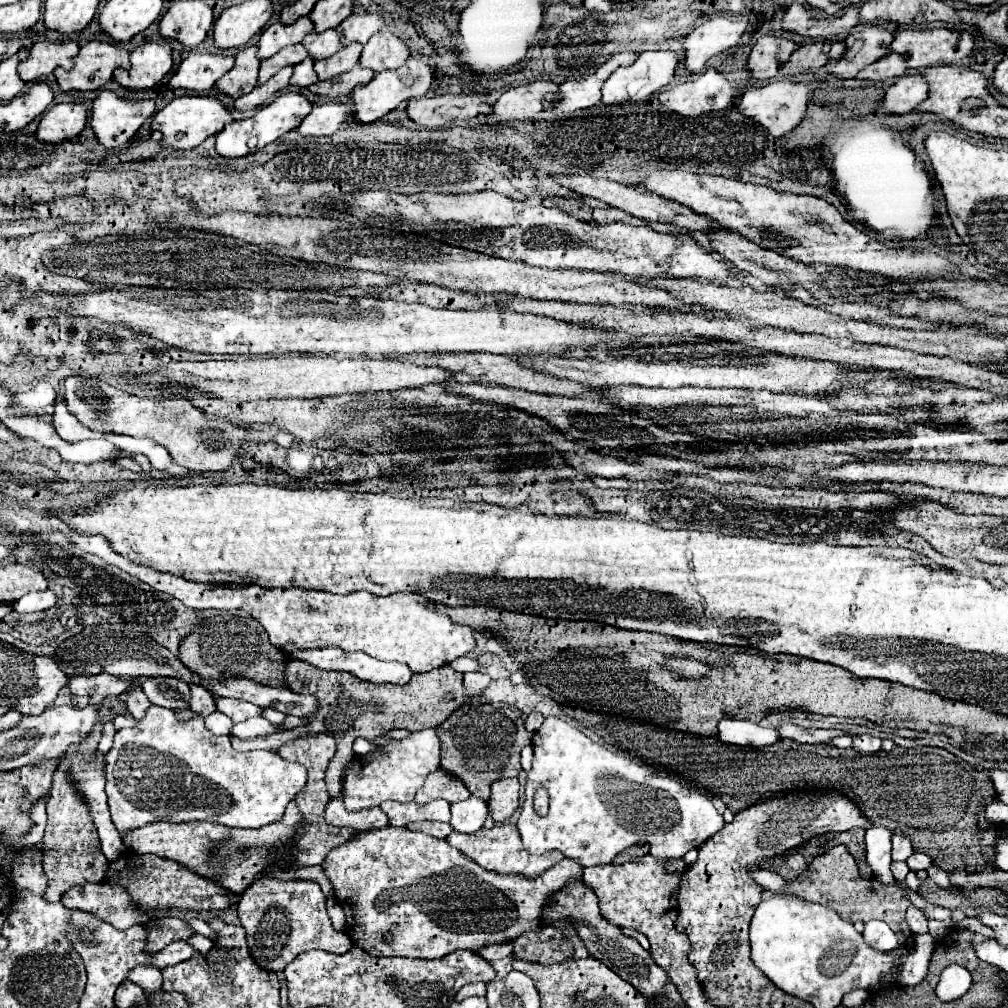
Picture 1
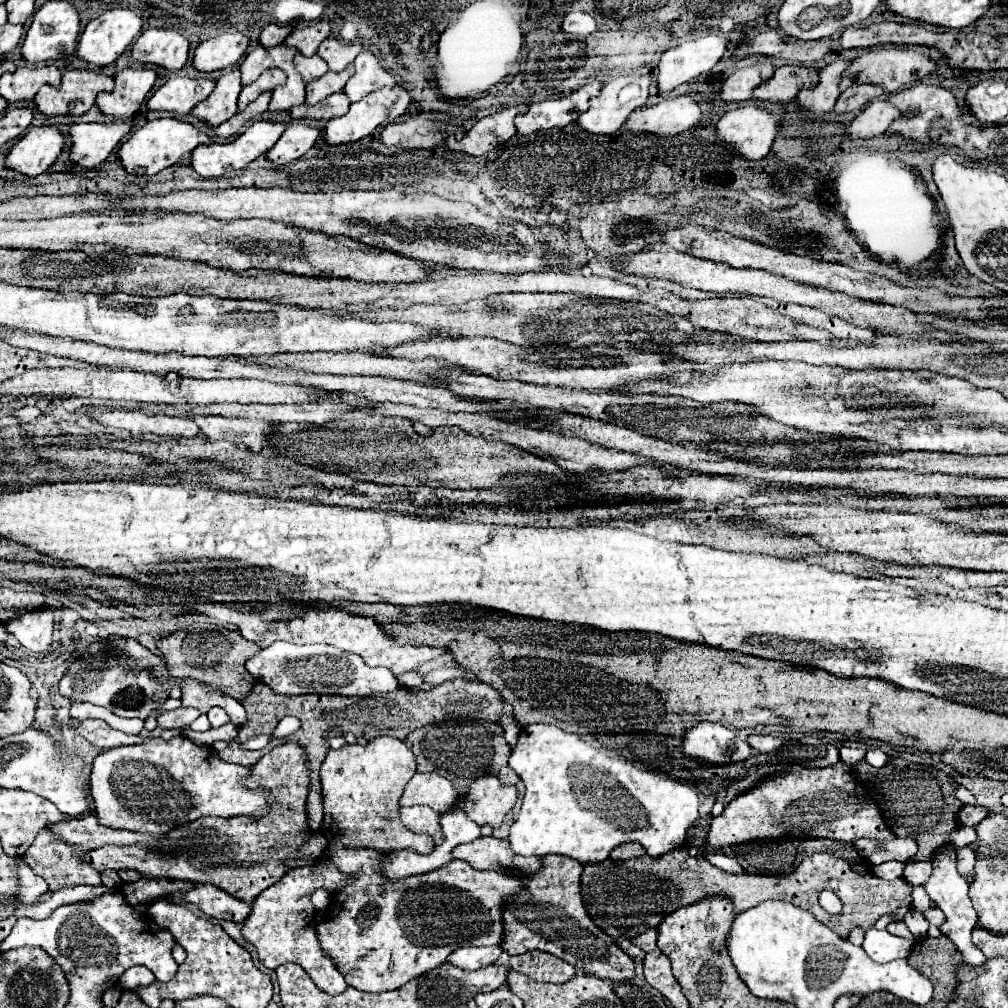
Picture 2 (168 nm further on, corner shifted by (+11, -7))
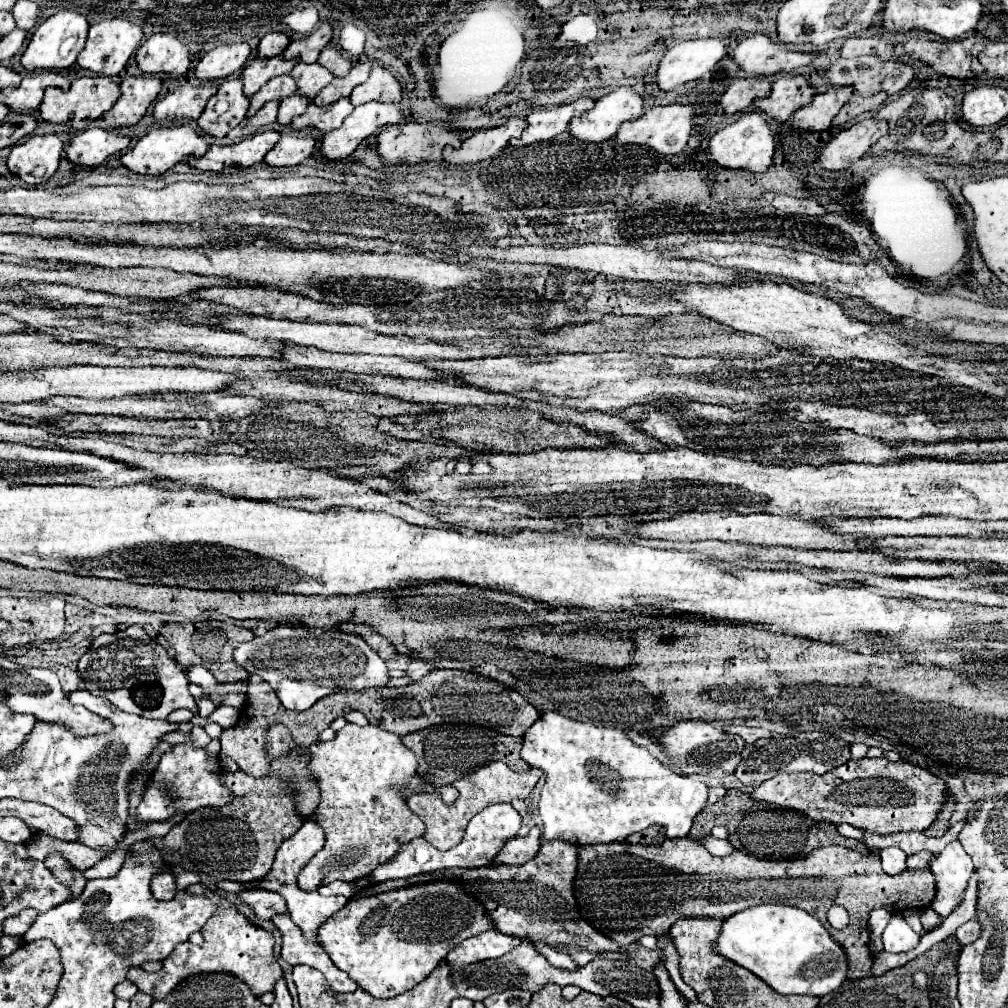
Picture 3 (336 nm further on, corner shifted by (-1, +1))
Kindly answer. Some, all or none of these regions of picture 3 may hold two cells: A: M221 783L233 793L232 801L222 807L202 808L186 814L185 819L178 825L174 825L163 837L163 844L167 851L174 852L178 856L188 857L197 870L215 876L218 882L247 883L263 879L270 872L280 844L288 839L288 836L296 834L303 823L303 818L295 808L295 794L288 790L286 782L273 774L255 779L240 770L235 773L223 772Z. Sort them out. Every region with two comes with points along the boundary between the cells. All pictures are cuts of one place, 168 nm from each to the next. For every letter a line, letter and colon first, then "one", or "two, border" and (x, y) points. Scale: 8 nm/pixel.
A: one

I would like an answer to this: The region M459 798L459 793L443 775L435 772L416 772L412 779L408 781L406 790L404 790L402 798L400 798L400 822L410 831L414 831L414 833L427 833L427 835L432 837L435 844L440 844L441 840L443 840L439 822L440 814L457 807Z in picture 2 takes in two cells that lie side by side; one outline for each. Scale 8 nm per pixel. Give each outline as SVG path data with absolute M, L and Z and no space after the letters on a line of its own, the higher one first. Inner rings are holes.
M416 772L408 781L400 803L401 806L427 806L435 813L443 814L457 807L459 798L459 793L443 775Z
M423 805L400 806L400 822L414 833L427 833L435 844L440 844L443 835L440 827L440 814Z

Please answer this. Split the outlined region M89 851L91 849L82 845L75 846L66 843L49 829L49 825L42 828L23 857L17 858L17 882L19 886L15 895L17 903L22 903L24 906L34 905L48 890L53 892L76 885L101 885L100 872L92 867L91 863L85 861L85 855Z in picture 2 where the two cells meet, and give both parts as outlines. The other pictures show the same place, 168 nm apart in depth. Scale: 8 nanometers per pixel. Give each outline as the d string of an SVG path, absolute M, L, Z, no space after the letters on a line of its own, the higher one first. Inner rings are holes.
M49 825L46 828L42 828L34 838L34 841L28 850L23 855L24 862L28 863L35 871L36 875L39 875L48 884L51 892L66 887L74 887L76 885L91 885L98 886L102 884L100 879L100 872L96 868L92 867L91 863L85 861L85 855L89 853L91 849L87 847L75 846L70 843L66 843L56 833L49 829Z
M22 857L17 858L17 882L19 887L15 899L24 906L36 904L38 899L49 890L46 881L36 875Z

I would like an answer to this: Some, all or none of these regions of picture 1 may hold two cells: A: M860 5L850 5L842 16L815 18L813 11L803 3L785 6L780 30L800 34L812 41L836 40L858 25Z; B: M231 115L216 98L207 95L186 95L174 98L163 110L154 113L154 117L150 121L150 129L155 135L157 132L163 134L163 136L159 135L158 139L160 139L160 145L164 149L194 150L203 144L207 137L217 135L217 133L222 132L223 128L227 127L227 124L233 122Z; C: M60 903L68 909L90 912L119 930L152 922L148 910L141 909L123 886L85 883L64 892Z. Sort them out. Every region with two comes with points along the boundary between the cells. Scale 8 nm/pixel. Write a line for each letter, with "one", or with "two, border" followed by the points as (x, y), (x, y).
A: one
B: one
C: one

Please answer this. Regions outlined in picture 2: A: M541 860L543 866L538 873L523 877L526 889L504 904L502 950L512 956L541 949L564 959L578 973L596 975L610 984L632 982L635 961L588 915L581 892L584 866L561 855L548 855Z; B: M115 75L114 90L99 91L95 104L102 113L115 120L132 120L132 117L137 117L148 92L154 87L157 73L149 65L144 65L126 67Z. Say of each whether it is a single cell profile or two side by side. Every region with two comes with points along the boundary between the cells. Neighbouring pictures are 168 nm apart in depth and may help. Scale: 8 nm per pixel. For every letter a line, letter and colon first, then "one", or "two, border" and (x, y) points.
A: one
B: one

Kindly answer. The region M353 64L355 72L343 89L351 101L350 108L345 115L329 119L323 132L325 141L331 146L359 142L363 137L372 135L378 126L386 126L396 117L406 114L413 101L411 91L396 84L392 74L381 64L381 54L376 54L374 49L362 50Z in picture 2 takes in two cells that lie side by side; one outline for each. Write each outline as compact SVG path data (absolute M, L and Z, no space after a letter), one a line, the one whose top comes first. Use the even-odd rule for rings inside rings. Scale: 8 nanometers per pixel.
M372 48L362 50L355 57L353 64L355 72L343 89L351 103L360 101L366 94L381 87L392 87L397 83L392 74L381 64L381 54L376 54Z
M393 84L392 87L384 86L377 91L372 91L360 101L351 103L345 115L327 121L323 132L325 141L331 146L359 142L363 137L372 135L378 126L386 126L396 117L406 114L412 101L411 91L404 85Z

